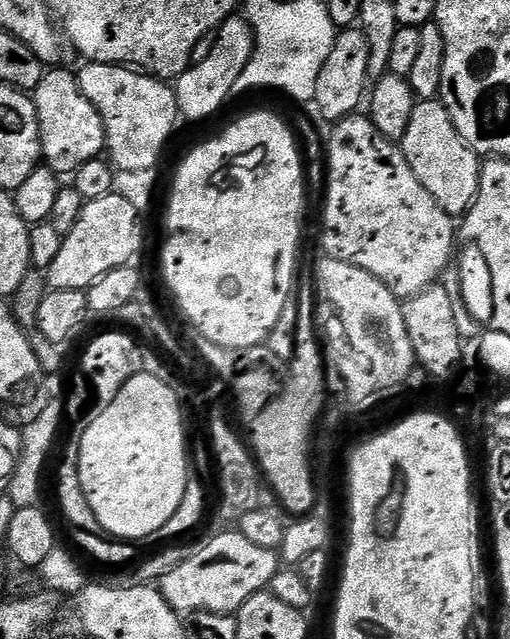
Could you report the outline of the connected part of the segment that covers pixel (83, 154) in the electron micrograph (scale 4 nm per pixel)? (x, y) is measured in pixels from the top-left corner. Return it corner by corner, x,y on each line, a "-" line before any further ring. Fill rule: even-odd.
50,70
43,75
32,93
32,99
38,115
45,167
59,174
72,174
77,168
84,166
84,162
92,162
103,155
106,131
96,106
92,106
88,98
84,98
77,75
73,71
58,71
62,70

